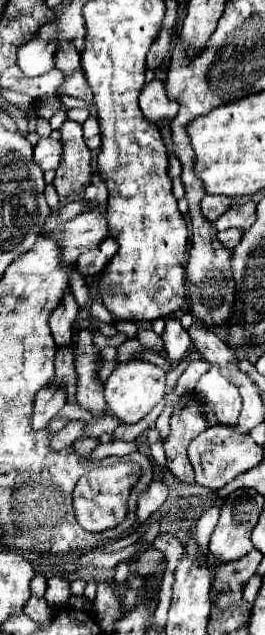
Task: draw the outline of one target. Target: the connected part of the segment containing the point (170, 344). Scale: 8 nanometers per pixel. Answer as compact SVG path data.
M168 319L166 329L164 329L164 353L170 361L170 365L178 365L186 353L192 349L192 341L188 339L188 331L180 325L178 319Z

